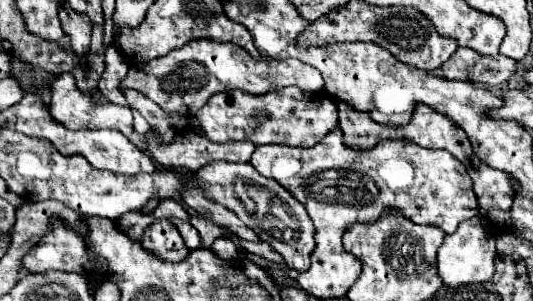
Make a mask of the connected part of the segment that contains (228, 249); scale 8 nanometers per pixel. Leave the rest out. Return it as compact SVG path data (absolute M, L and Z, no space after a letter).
M216 239L212 245L212 251L222 259L238 259L238 245L232 239Z

